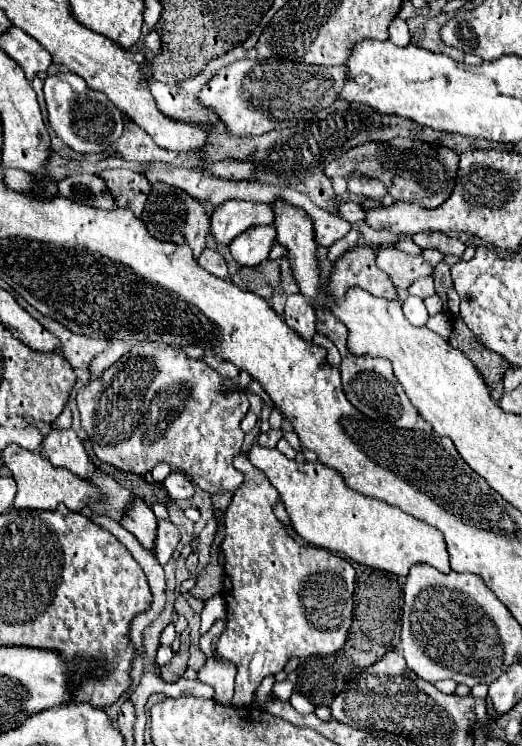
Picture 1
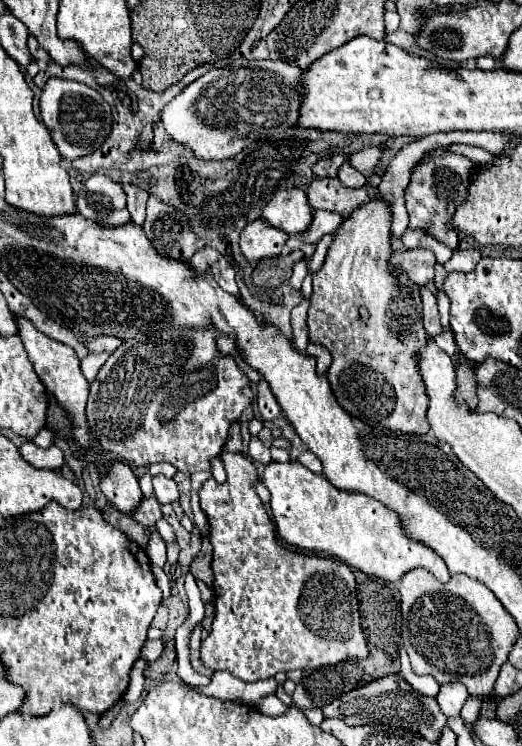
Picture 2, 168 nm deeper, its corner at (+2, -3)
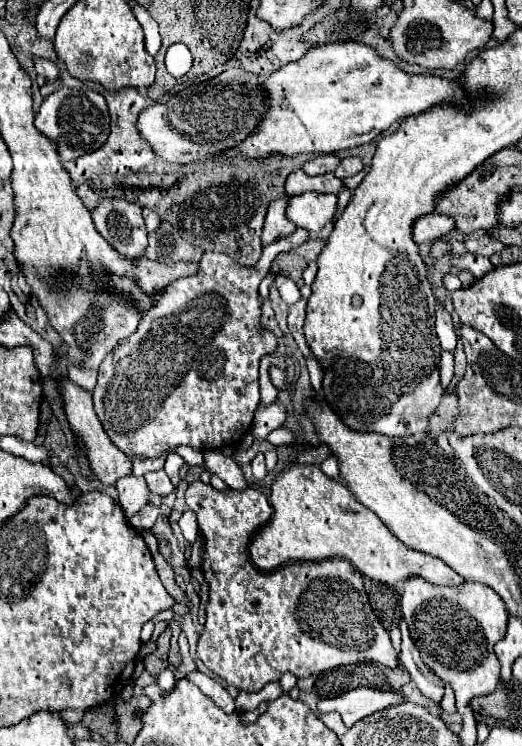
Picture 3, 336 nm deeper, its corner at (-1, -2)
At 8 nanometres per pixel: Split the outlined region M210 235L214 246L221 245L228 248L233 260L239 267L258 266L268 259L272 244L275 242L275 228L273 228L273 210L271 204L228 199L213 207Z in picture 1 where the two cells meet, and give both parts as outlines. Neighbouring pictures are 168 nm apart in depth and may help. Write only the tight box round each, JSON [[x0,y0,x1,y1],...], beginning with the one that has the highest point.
[[210,199,273,248],[228,225,275,267]]

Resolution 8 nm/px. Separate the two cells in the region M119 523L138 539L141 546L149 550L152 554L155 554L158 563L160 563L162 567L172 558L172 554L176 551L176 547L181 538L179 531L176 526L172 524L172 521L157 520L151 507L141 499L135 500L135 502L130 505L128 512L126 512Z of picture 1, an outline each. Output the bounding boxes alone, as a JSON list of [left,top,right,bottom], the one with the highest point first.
[[119,499,158,554],[155,520,180,566]]

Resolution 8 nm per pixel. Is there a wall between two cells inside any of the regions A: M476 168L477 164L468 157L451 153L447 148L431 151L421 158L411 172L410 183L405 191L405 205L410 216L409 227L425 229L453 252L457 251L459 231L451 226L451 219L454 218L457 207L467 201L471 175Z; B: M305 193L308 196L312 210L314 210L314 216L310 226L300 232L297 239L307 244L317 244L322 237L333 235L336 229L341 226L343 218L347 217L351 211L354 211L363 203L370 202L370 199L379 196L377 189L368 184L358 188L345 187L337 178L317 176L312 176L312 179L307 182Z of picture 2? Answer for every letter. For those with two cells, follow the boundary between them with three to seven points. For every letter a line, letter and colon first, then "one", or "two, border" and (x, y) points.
A: one
B: two, border (314, 210), (329, 210), (342, 218)

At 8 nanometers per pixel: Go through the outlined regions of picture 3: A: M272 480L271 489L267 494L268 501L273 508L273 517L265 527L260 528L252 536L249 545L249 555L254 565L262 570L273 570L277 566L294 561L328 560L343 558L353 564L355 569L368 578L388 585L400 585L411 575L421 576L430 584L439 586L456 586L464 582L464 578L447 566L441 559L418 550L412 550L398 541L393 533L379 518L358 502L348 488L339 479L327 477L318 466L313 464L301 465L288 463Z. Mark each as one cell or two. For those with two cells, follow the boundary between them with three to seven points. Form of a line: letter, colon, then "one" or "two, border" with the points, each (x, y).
A: one

